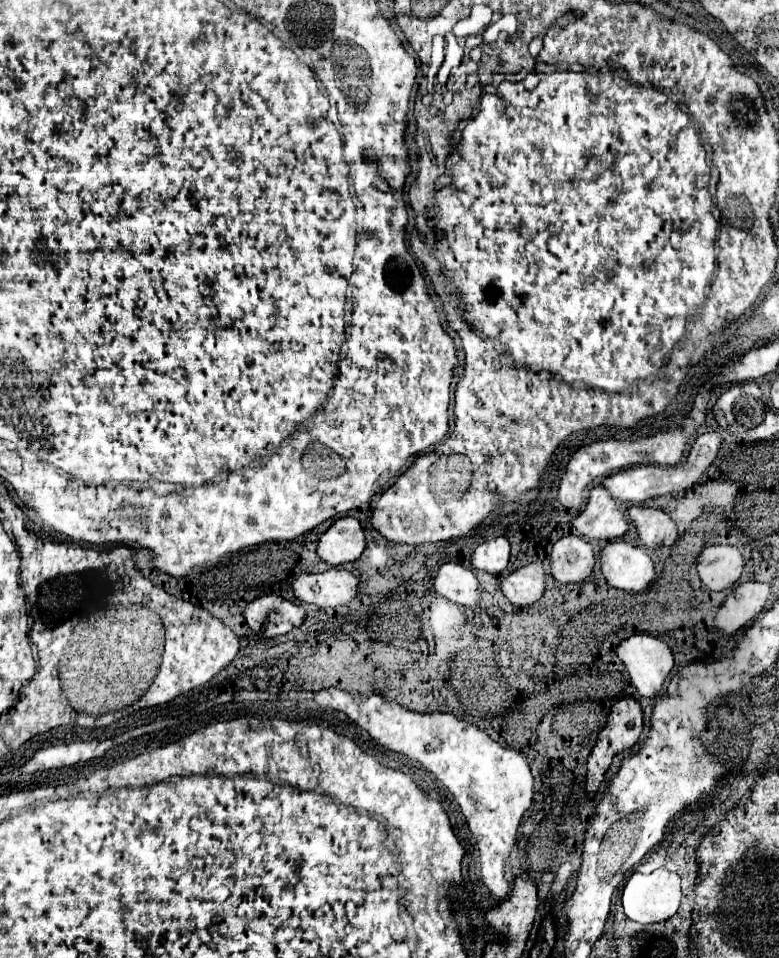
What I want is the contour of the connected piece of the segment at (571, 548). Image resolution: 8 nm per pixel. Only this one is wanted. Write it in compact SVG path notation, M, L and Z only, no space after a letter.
M564 536L560 538L550 554L552 576L562 582L582 582L592 574L594 568L594 550L580 536Z

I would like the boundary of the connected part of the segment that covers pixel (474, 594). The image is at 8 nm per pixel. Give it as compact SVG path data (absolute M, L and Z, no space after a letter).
M448 562L438 570L434 588L440 596L462 606L474 606L482 596L474 572L454 562Z

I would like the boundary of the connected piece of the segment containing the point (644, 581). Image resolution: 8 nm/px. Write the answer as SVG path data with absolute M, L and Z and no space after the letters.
M610 542L600 556L602 574L610 586L644 592L654 580L654 562L648 552L630 542Z

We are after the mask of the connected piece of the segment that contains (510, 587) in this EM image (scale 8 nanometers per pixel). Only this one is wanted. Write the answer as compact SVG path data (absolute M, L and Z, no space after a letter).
M542 562L526 564L502 580L504 596L516 606L530 606L538 602L546 588L546 568Z

